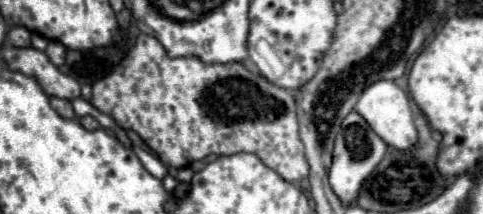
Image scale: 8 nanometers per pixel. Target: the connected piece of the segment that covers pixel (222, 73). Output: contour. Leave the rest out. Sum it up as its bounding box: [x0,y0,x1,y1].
[92,34,310,184]

